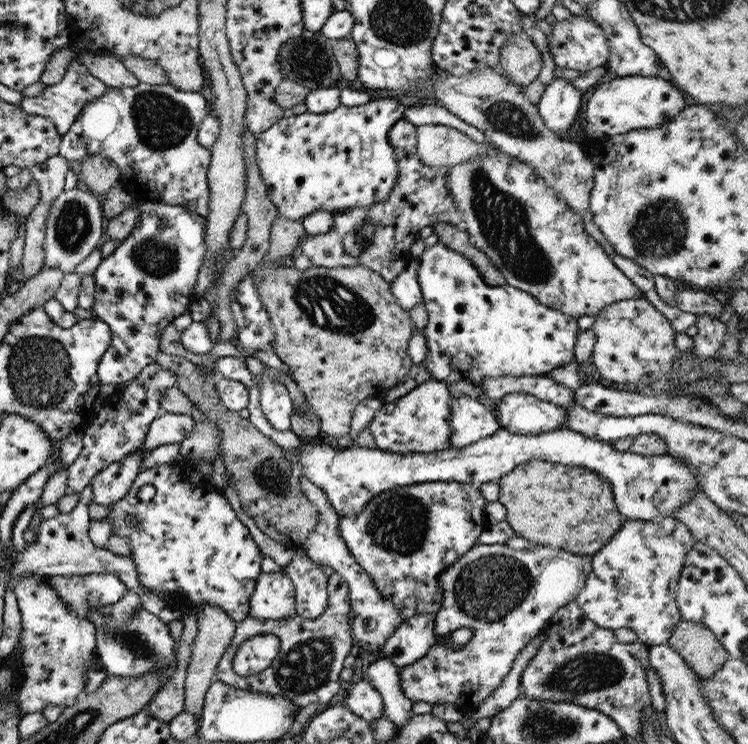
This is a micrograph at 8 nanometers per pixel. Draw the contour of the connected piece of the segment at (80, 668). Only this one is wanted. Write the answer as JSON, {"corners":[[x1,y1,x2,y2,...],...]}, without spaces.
{"corners":[[25,575,13,587,23,630,19,645,27,667,23,672,25,680,17,690,17,702,22,714,40,711,49,704,57,705,61,710,73,705,85,685,85,669,97,658,94,624,69,611,45,580,45,575]]}

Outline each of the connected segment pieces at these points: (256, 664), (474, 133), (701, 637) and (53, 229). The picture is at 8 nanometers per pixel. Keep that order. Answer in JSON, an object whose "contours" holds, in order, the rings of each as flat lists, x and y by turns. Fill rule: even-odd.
{"contours":[[[258,635,243,641,231,662,233,672,237,676,249,676,265,670,275,659,278,648,279,639,275,635]],[[424,102,424,105,421,106,417,104,405,106,402,118,415,126,429,123,453,127,461,132,461,134,471,138,473,142,477,142,477,144,486,142,485,136,483,136,480,130,465,124,457,116,447,112,442,106,437,106,431,102]],[[683,619,673,627,666,644,698,677,712,676,722,662,730,658,707,627]],[[81,186,61,191,49,207,44,232,43,266,57,267,61,274,73,272,75,266,97,248,101,238,101,226,105,221,99,202]]]}

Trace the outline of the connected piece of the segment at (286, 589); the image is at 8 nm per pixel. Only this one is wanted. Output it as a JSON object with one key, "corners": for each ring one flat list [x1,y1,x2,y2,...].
{"corners":[[281,571,258,574,249,596,247,617,283,619,295,614,295,592,292,582]]}

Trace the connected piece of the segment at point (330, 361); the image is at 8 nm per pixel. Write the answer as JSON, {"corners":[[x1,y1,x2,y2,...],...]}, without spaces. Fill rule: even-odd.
{"corners":[[258,264,251,272,251,279,255,285,255,292,259,301,266,310,269,325,273,329,273,352,282,361,287,368,289,378,303,392,306,402,311,406,312,412,317,416,320,423,320,432,326,434,330,442,333,442,337,436,345,437,350,432,350,419,354,407,358,402,365,398,375,396,378,391,393,389,396,384,401,383,405,379,405,374,409,372,409,368,413,366,411,358,407,354,407,342,414,333,414,326,411,322,409,311,403,310,390,291,390,283,385,282,379,274,374,273,363,266,337,266,337,268,321,268,321,266,310,266,304,271,295,269,291,264,285,266,277,264]]}

